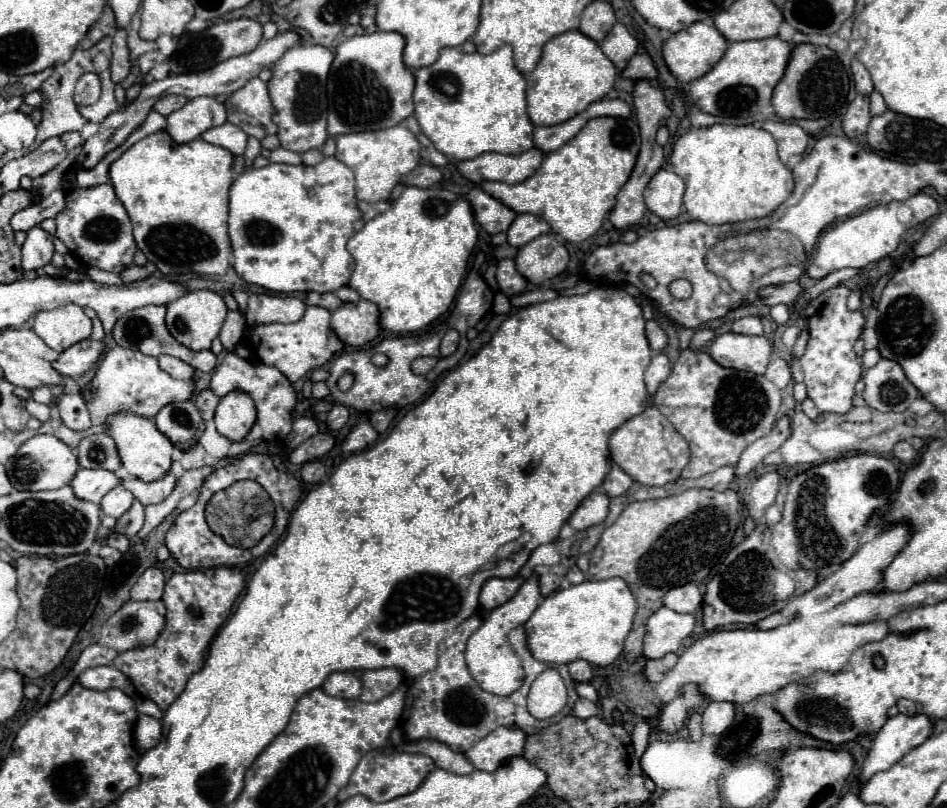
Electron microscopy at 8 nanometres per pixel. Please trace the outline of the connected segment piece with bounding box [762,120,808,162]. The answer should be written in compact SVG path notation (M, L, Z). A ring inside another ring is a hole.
M766 120L762 124L762 128L766 132L770 132L774 136L774 140L778 142L778 154L780 154L782 162L788 162L788 158L794 154L804 154L806 146L808 146L808 134L798 124Z

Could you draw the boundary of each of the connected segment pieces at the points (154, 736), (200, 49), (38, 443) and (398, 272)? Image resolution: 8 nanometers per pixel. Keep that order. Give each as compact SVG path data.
M140 714L136 720L136 730L134 730L134 740L136 740L138 750L146 752L146 750L154 748L158 744L160 736L162 736L160 720L146 716L146 714Z
M236 18L220 24L212 24L210 28L196 32L196 34L184 34L178 38L178 50L170 58L174 72L202 72L206 68L212 68L214 64L220 64L232 56L242 56L252 52L262 42L262 24L252 18Z
M36 434L28 442L20 446L16 456L12 456L6 462L8 478L16 490L56 490L74 478L74 472L78 472L80 464L76 454L70 446L66 446L62 440L58 440L52 434Z
M408 186L386 212L368 220L364 228L348 240L348 252L356 262L348 286L352 286L364 300L378 304L382 328L392 332L416 332L452 306L466 272L470 252L476 246L476 238L478 230L472 208L462 196L446 188Z

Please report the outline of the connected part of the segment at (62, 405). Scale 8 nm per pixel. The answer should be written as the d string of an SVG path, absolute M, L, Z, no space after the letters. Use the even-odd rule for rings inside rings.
M62 394L58 400L58 412L62 422L72 430L88 430L92 426L86 402L80 394Z

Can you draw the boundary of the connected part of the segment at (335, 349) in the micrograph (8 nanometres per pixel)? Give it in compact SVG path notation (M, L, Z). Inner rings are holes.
M306 306L306 314L294 324L256 326L250 332L248 344L260 362L276 366L290 382L304 378L308 372L324 366L326 362L330 362L330 358L344 350L344 342L330 328L330 312L318 306Z

